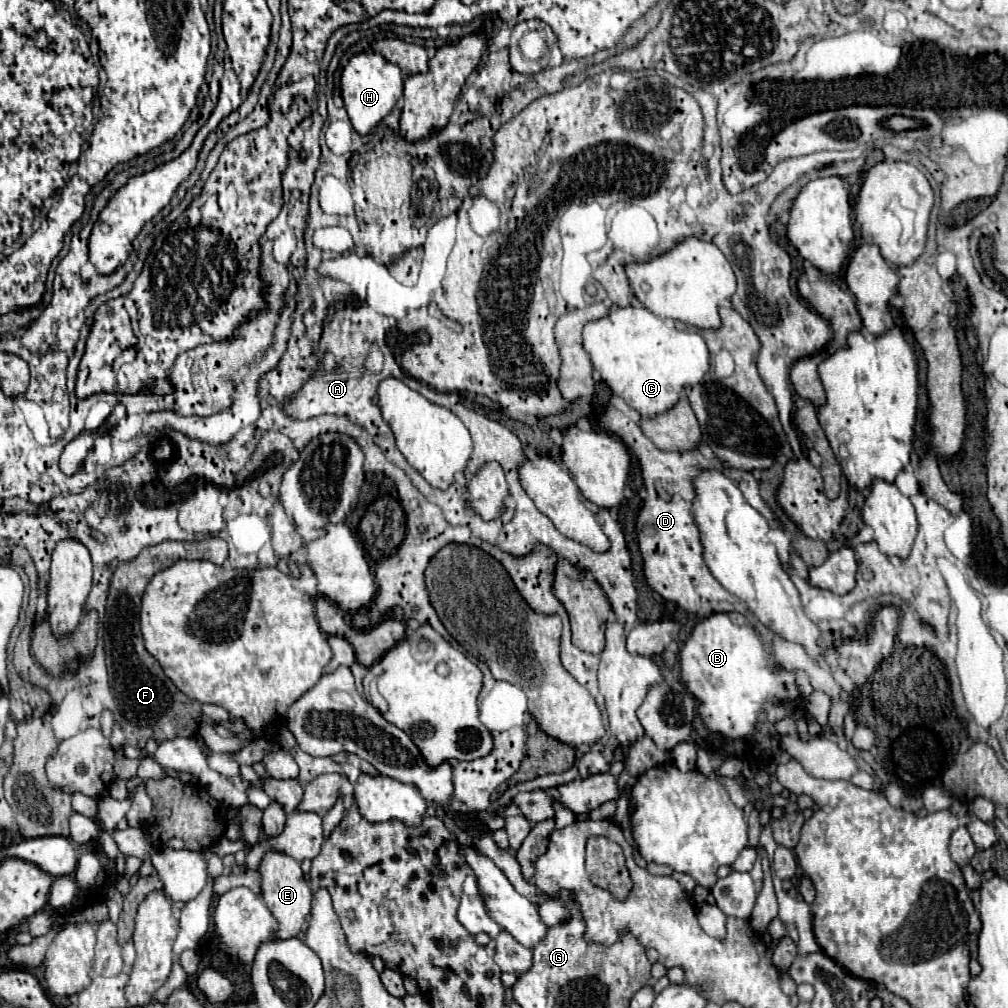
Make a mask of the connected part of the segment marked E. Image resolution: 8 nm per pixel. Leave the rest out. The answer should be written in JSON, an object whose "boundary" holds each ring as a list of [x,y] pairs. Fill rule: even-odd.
{"boundary":[[[275,851],[265,853],[261,865],[259,865],[259,873],[263,877],[263,901],[267,903],[269,911],[275,915],[275,919],[279,921],[279,939],[289,939],[289,937],[299,937],[305,921],[309,917],[311,911],[311,901],[313,901],[313,893],[303,877],[303,871],[299,867],[299,861],[295,861],[289,855],[279,855]]]}

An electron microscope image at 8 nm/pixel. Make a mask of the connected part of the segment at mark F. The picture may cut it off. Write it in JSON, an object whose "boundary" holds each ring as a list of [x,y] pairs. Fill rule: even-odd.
{"boundary":[[[209,537],[205,541],[165,541],[155,547],[147,547],[141,555],[129,563],[121,563],[111,579],[107,615],[105,615],[105,653],[109,679],[113,687],[113,697],[121,711],[121,727],[125,731],[125,739],[133,747],[145,747],[147,739],[167,741],[175,737],[193,737],[199,729],[201,703],[183,695],[173,681],[163,673],[159,663],[151,653],[147,653],[143,645],[143,635],[139,629],[139,611],[141,611],[141,595],[147,583],[159,571],[171,567],[179,559],[205,559],[215,565],[225,565],[227,561],[227,543],[221,537]],[[181,697],[181,707],[179,707]]]}

